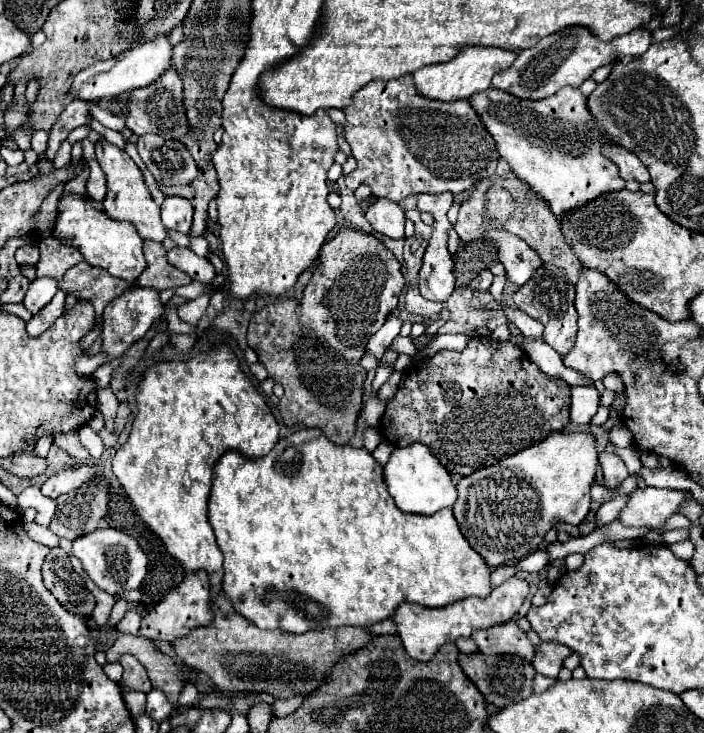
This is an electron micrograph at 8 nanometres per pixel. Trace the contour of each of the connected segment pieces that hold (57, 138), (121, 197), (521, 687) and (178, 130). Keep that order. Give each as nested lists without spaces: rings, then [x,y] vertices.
[[[72,100],[66,108],[64,108],[64,112],[58,116],[58,120],[56,120],[56,124],[52,126],[52,130],[50,130],[50,140],[48,140],[48,148],[46,148],[46,152],[44,152],[44,156],[46,156],[46,160],[54,160],[54,154],[56,154],[56,150],[60,148],[60,144],[68,138],[68,134],[74,130],[74,128],[78,128],[78,126],[82,126],[82,124],[86,124],[88,122],[88,106],[86,106],[86,102],[82,102],[82,100]]]
[[[98,142],[96,144],[96,158],[98,158],[98,162],[100,162],[100,166],[108,178],[108,194],[104,200],[106,214],[112,216],[114,220],[118,218],[118,220],[132,222],[144,240],[162,242],[166,238],[166,228],[160,222],[160,208],[156,206],[148,186],[144,184],[142,172],[134,164],[134,160],[122,148],[118,148],[110,142]]]
[[[482,652],[460,654],[460,666],[466,672],[466,676],[474,682],[474,686],[482,692],[484,700],[498,708],[514,704],[532,694],[532,680],[536,670],[528,660],[522,660],[514,654],[502,654],[502,656],[486,656]]]
[[[174,68],[166,70],[156,82],[144,86],[144,88],[134,88],[128,92],[128,112],[124,116],[126,126],[136,134],[158,134],[166,138],[178,140],[182,134],[186,134],[188,122],[182,106],[182,80]]]

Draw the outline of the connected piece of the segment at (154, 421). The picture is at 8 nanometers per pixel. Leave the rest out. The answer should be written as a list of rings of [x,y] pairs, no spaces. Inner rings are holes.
[[[226,344],[200,352],[188,362],[160,362],[150,366],[138,382],[130,438],[116,450],[112,470],[140,518],[162,538],[166,550],[182,562],[184,570],[206,570],[214,592],[218,592],[222,584],[222,550],[216,544],[216,536],[206,516],[212,466],[228,450],[238,450],[248,458],[266,456],[278,442],[278,434],[278,422],[264,402],[264,396],[240,370],[236,354]]]

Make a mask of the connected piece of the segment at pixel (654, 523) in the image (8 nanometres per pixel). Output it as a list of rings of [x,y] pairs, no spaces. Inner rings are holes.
[[[636,488],[626,506],[620,510],[618,520],[624,526],[648,526],[658,528],[668,516],[678,512],[678,506],[684,502],[682,490],[670,488]]]

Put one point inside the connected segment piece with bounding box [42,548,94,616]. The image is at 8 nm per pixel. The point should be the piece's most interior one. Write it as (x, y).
(59, 577)

